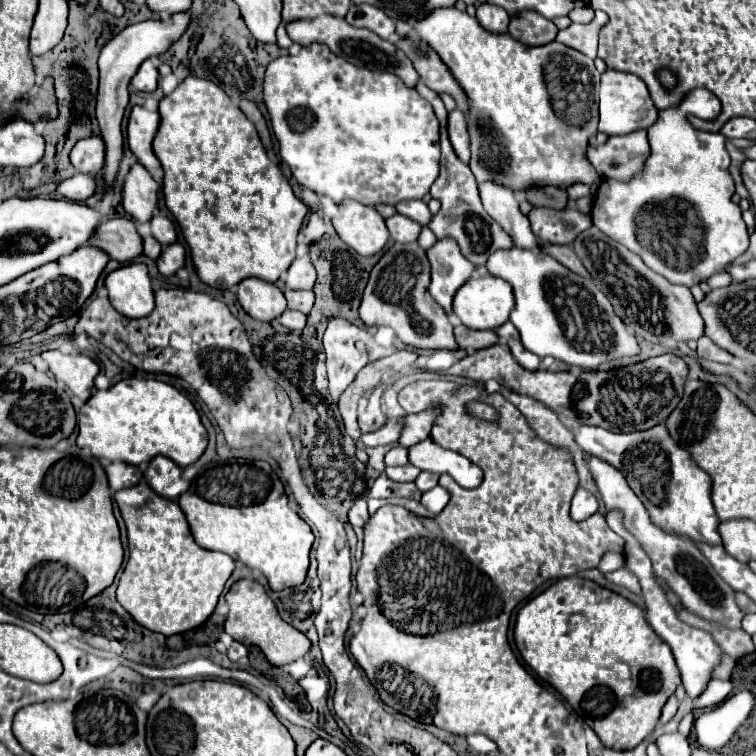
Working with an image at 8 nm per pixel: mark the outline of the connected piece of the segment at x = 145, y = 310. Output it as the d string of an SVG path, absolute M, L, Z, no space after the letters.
M133 262L113 270L105 278L109 300L113 308L127 318L145 318L153 312L153 288L147 274L147 266Z

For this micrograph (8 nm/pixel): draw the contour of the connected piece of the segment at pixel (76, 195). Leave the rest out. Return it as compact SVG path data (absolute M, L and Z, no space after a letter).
M75 174L73 178L59 182L59 188L57 188L57 192L63 198L77 200L77 202L83 202L89 196L93 196L95 190L97 190L97 182L95 182L95 176L91 174Z

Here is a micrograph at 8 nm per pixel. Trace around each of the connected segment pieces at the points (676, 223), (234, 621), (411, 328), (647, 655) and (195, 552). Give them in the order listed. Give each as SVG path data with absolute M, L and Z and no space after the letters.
M703 88L689 92L687 98L681 102L681 106L661 110L655 124L651 124L651 128L647 130L651 154L647 164L643 164L643 172L639 172L639 176L633 176L627 182L601 180L597 196L593 200L591 210L593 224L611 240L639 254L641 260L653 272L665 276L673 284L695 286L699 282L705 282L709 280L709 276L723 272L727 264L731 264L737 256L741 256L749 246L749 234L741 218L741 208L731 200L735 188L733 178L729 174L729 152L725 148L725 136L695 130L687 120L687 114L693 114L703 120L713 120L719 112L721 112L719 98Z
M255 580L235 582L231 586L231 590L225 594L225 600L229 604L229 616L225 620L225 632L241 644L259 646L261 652L265 654L265 658L273 666L289 664L297 658L303 658L309 652L309 648L311 648L309 638L303 632L299 632L297 628L293 628L291 624L281 620L275 604L269 600L265 588L259 582L255 582Z
M417 242L393 244L371 270L371 278L365 286L359 306L359 316L365 326L391 326L407 346L455 350L457 342L453 336L453 326L443 308L431 300L427 288L429 260L425 250Z
M569 576L569 578L561 578L557 580L555 584L551 584L547 590L543 590L539 596L531 598L519 612L517 612L517 622L515 622L515 644L523 656L523 660L547 682L551 684L559 694L565 696L565 700L573 706L573 710L577 710L577 714L585 720L585 724L589 724L597 736L601 738L601 742L607 746L607 748L615 748L615 750L631 750L635 748L639 742L643 742L655 728L659 716L661 716L661 708L663 704L669 700L669 696L675 692L675 688L681 684L681 676L679 676L679 668L675 664L675 658L671 654L671 648L669 644L663 644L663 640L659 640L659 636L655 636L655 630L647 624L647 618L645 618L645 612L635 606L633 602L629 602L627 598L595 584L593 580L585 580L585 578L579 578L579 576Z
M139 482L135 488L123 488L115 494L115 502L119 504L121 516L127 526L127 540L129 540L129 562L121 574L119 586L117 586L117 600L131 616L135 616L135 622L143 624L145 628L153 632L161 632L163 636L183 634L187 630L199 628L215 610L217 600L225 588L225 582L229 580L235 562L231 556L223 552L211 552L195 544L189 524L179 508L177 502L157 496L145 482Z

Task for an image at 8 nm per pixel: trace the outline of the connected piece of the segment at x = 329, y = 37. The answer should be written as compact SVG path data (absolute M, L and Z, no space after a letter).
M319 14L311 20L293 20L291 24L285 24L285 28L287 28L289 38L301 46L311 44L311 42L321 42L321 44L327 44L331 48L331 52L349 60L351 64L357 64L357 66L363 66L369 70L395 72L407 86L415 86L419 80L417 70L413 68L411 60L403 54L403 50L399 50L393 42L379 38L377 34L373 34L367 28L355 28L355 26L347 24L345 18L331 16L331 14Z

